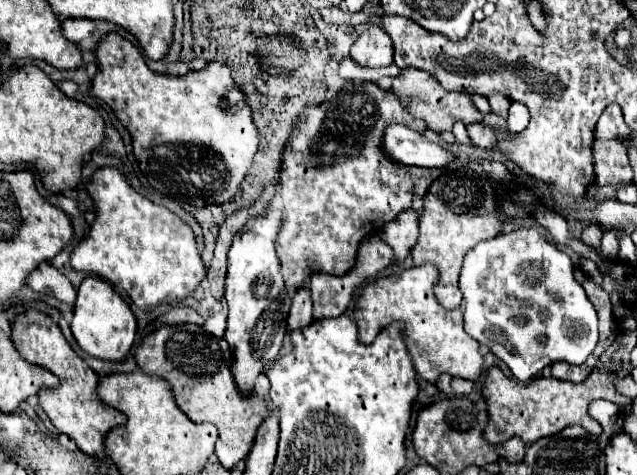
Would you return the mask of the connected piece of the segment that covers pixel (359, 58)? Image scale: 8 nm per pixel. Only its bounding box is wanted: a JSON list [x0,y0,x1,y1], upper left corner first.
[351,26,393,66]

